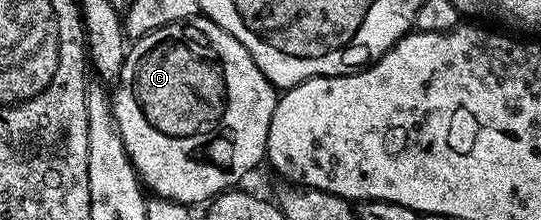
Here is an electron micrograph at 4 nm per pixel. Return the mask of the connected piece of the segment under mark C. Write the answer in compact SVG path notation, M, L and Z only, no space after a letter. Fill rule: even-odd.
M205 16L187 18L184 22L173 22L167 26L156 28L137 39L126 51L126 59L117 76L114 88L115 90L112 90L112 105L118 131L124 140L124 148L128 152L131 164L134 165L135 172L138 173L143 187L151 195L166 198L169 202L183 204L203 202L206 204L217 198L219 194L224 194L227 190L237 187L241 183L238 181L245 174L252 173L266 158L268 132L272 124L274 109L280 97L279 91L267 80L264 72L260 72L260 68L256 64L256 60L252 60L248 48L244 48L244 44L240 44L240 40L236 40L236 36L224 32L224 28L216 25L211 18Z

